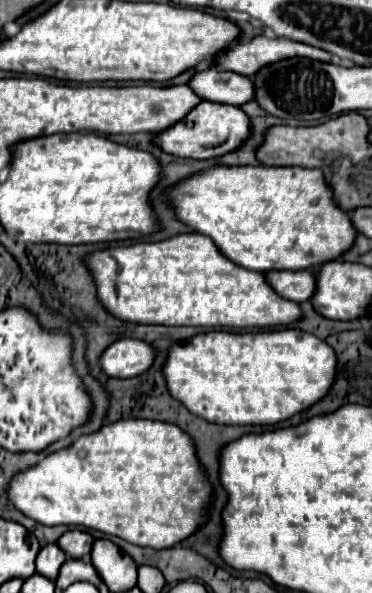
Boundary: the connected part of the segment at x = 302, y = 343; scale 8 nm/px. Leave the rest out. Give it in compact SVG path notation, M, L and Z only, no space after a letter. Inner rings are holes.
M274 330L274 332L208 332L198 334L186 342L180 342L170 348L164 376L168 382L168 390L174 398L184 402L192 414L214 422L214 424L278 424L282 420L292 418L294 414L314 406L320 402L332 388L336 378L336 354L334 350L320 338L294 330Z

